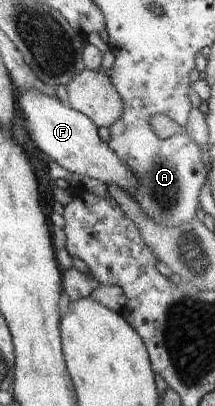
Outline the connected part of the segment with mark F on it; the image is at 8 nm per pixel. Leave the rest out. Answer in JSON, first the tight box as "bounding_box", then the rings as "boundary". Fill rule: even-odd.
{"bounding_box":[19,89,138,194],"boundary":[[[35,89],[24,90],[19,96],[19,106],[25,114],[25,128],[35,142],[35,146],[45,152],[53,160],[68,170],[69,174],[81,174],[89,178],[97,178],[103,184],[111,183],[120,189],[133,194],[138,183],[136,176],[126,167],[125,163],[99,139],[98,128],[84,114],[61,103],[57,97],[39,92]]]}

